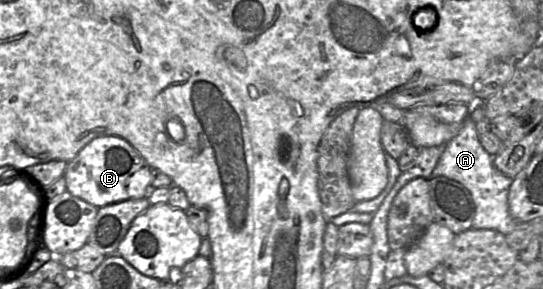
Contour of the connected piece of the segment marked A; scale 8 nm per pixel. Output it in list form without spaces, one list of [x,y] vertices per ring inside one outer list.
[[[467,117],[462,130],[445,144],[444,151],[430,177],[444,176],[462,184],[471,194],[475,204],[473,229],[491,229],[504,235],[518,229],[519,223],[513,219],[508,208],[508,194],[513,179],[504,175],[493,164],[494,157],[482,147],[476,123]]]

